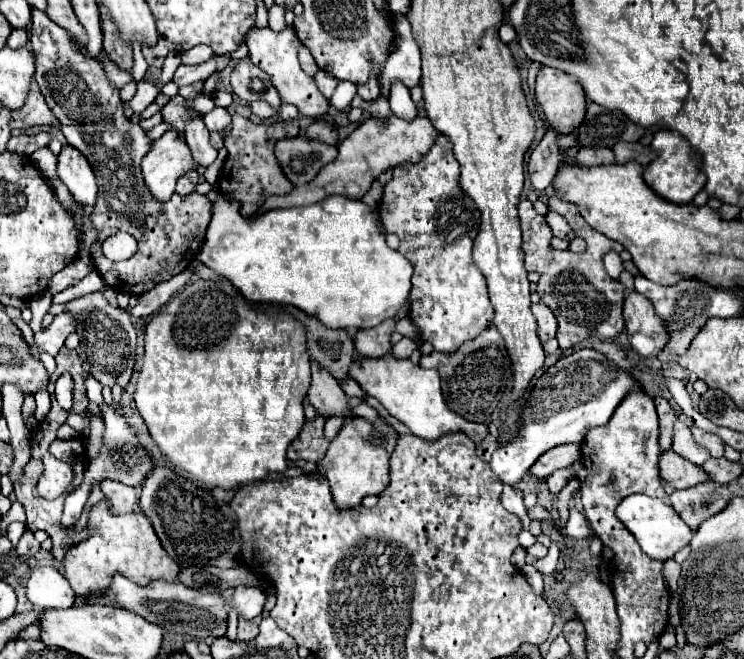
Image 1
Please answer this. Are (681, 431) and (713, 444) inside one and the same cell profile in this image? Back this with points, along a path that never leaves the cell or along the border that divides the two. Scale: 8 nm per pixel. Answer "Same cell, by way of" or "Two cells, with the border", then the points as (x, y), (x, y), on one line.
Two cells, with the border (691, 428), (692, 436), (694, 437), (694, 440), (698, 443), (698, 446), (702, 445), (706, 450), (708, 450), (711, 457)

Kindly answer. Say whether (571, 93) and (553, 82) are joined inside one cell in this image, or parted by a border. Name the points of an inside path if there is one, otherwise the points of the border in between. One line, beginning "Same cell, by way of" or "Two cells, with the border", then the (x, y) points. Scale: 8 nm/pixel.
Same cell, by way of (562, 86)

